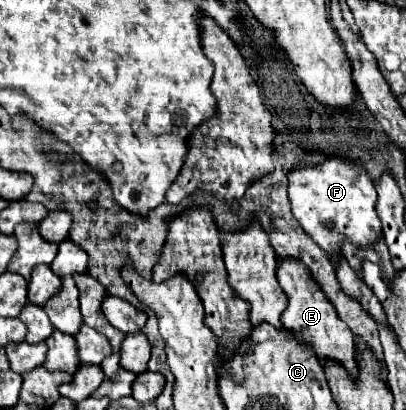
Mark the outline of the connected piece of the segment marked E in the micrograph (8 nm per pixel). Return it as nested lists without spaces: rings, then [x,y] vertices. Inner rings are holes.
[[[293,257],[281,259],[279,265],[277,265],[277,277],[279,277],[279,285],[283,287],[283,291],[287,295],[287,301],[289,301],[287,309],[281,315],[283,327],[291,329],[297,339],[303,339],[309,345],[313,345],[319,359],[327,357],[327,359],[333,359],[333,361],[341,361],[341,365],[345,365],[345,369],[349,369],[349,373],[355,373],[357,367],[355,367],[355,339],[353,339],[353,333],[337,317],[333,305],[329,303],[329,299],[323,293],[323,289],[319,287],[319,283],[313,279],[307,265],[293,259]]]

